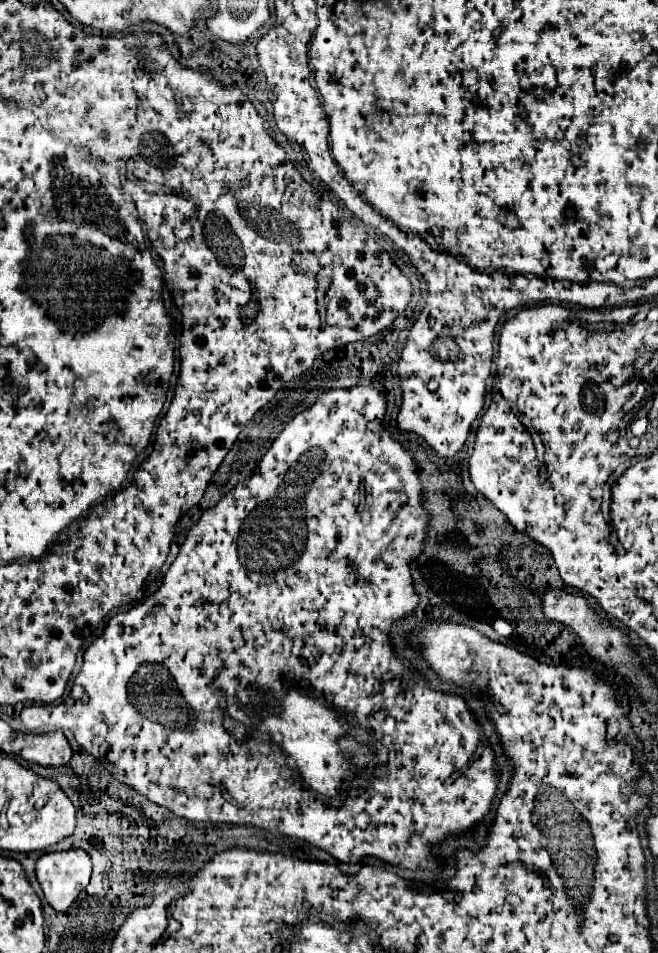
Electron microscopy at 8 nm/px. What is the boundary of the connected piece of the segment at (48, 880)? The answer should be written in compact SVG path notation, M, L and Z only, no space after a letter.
M82 849L44 853L36 861L36 879L54 911L66 911L90 881L92 863Z

